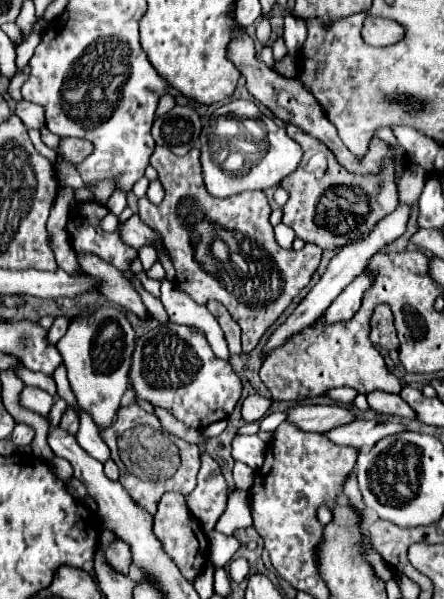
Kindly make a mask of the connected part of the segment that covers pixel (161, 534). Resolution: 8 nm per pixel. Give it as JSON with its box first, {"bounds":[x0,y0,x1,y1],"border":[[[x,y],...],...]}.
{"bounds":[154,493,208,581],"border":[[[166,493],[160,503],[158,503],[158,511],[154,517],[154,531],[156,537],[162,541],[162,547],[166,549],[166,553],[170,555],[170,559],[176,563],[176,567],[180,569],[180,573],[192,581],[206,565],[206,557],[208,557],[208,539],[206,533],[202,531],[200,523],[194,521],[192,513],[186,507],[186,499],[180,493]]]}

